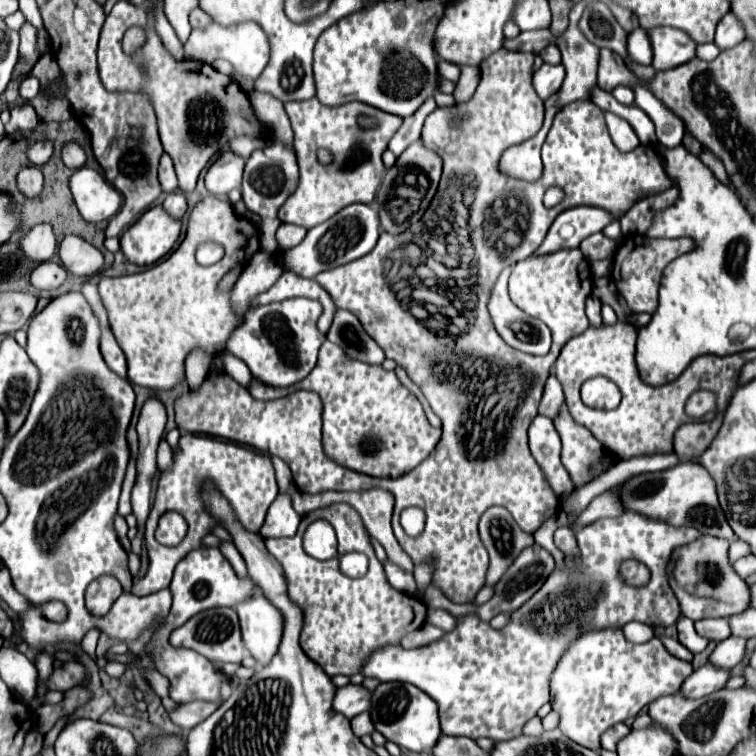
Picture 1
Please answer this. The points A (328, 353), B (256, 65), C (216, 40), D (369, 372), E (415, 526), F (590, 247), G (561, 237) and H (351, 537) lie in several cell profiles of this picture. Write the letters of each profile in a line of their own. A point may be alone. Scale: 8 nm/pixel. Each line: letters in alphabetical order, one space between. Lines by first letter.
A D
B C
E
F
G
H

